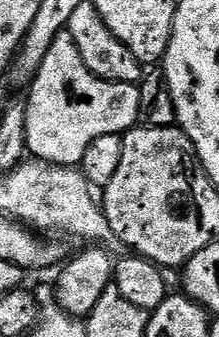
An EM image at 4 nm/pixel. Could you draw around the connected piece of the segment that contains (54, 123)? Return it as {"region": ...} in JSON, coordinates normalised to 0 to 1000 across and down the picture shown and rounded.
{"region":[[[306,92],[260,101],[192,196],[128,255],[128,457],[164,475],[297,499],[365,493],[379,460],[466,401],[557,401],[630,368],[635,261],[626,252],[475,240],[379,187],[342,116]]]}

